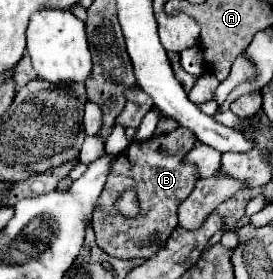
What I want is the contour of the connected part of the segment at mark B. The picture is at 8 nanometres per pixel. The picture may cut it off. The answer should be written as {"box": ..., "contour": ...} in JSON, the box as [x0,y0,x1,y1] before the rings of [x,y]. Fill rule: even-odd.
{"box":[92,127,200,259],"contour":[[[178,127],[172,133],[150,137],[141,143],[133,142],[120,155],[116,155],[92,219],[96,245],[104,253],[116,259],[150,259],[166,245],[172,231],[178,227],[178,205],[192,193],[196,181],[200,179],[198,171],[184,163],[184,157],[194,149],[194,143],[194,133],[186,127]],[[128,189],[134,189],[140,199],[140,213],[136,217],[120,215],[114,205],[116,199]]]}

